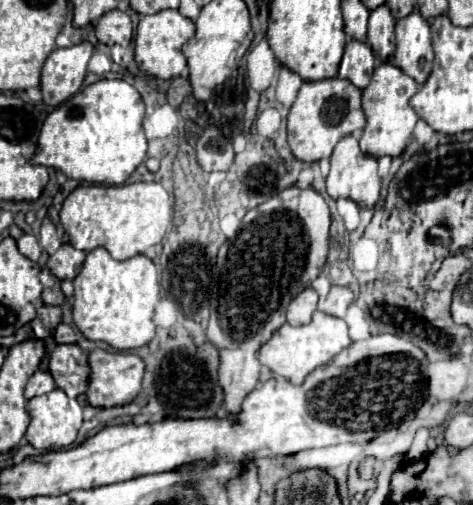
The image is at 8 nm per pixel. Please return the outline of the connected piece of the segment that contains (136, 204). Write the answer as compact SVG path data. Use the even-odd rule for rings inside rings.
M158 182L78 186L64 200L60 222L65 230L62 244L72 244L82 252L104 246L114 260L128 260L162 242L168 226L172 224L172 196Z

